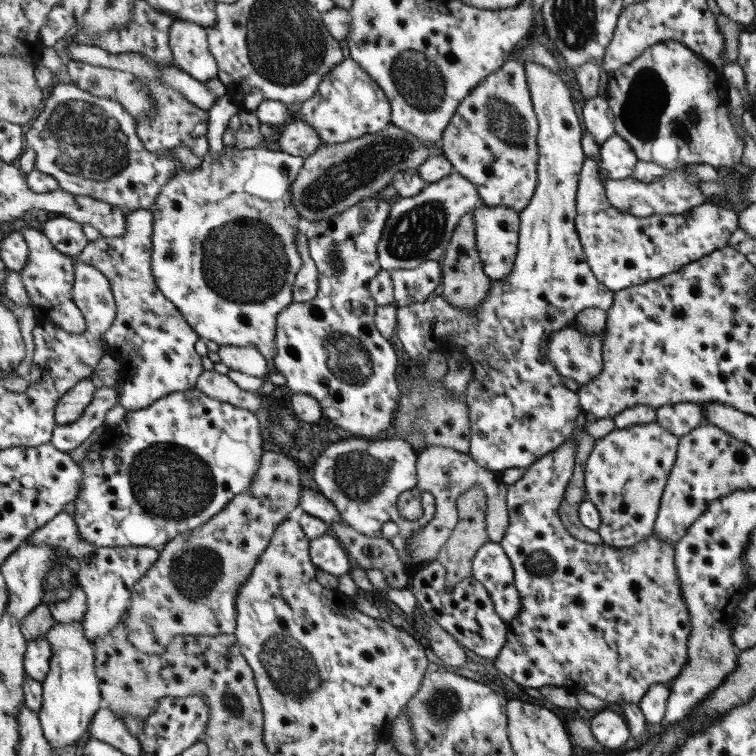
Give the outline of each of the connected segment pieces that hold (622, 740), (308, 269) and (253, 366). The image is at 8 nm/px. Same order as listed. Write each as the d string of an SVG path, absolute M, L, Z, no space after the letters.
M609 710L593 716L590 727L595 739L607 749L623 749L632 737L628 721L621 714Z
M305 234L297 236L297 245L300 255L303 256L303 268L297 274L293 287L293 300L295 303L309 302L317 296L319 290L319 270L310 255L309 240Z
M219 346L219 353L223 364L231 371L262 377L273 369L272 364L257 347Z

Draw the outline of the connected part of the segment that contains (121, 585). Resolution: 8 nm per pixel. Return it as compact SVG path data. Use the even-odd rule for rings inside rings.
M64 511L57 514L53 520L35 529L35 532L26 538L24 544L59 546L79 560L77 584L84 587L88 596L88 611L84 618L84 627L93 645L96 644L97 637L105 636L121 624L128 607L131 606L136 583L147 576L154 564L160 560L161 551L160 548L149 546L105 547L91 544L88 540L80 538L74 515Z

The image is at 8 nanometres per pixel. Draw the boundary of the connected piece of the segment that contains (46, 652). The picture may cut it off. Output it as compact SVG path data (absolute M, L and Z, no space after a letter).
M44 635L28 641L28 651L24 656L26 675L39 683L43 683L49 676L52 658L51 643L44 638Z

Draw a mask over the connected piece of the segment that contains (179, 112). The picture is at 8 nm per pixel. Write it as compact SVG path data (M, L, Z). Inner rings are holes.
M141 79L151 90L156 100L156 110L148 114L146 118L141 118L138 123L138 132L145 145L145 148L157 154L163 154L168 148L177 146L187 146L193 150L197 156L204 158L210 152L210 114L209 111L199 108L193 101L187 100L185 95L164 80Z

